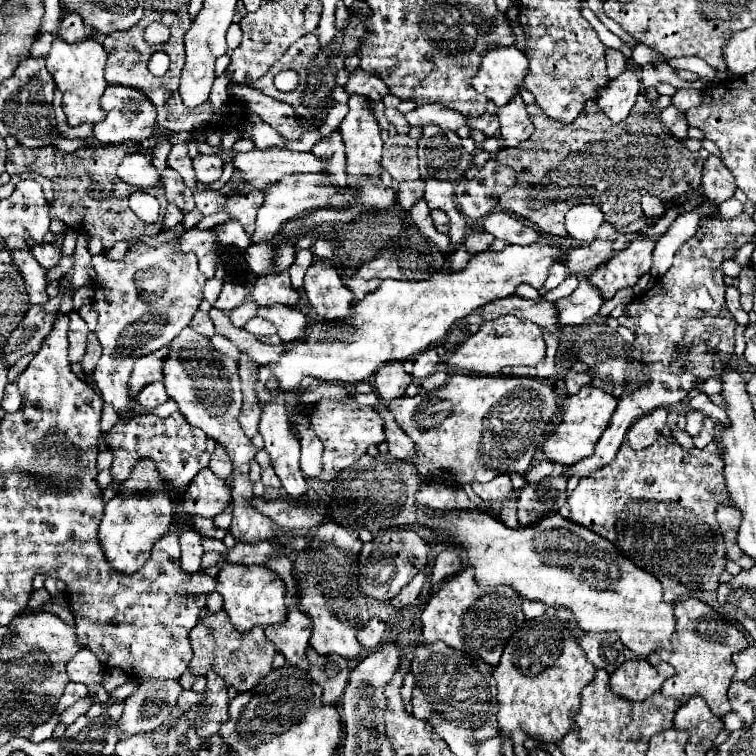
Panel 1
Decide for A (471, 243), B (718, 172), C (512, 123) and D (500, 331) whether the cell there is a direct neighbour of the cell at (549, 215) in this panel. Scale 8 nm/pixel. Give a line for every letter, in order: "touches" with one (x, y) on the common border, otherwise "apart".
A: apart
B: touches (701, 175)
C: touches (524, 140)
D: apart

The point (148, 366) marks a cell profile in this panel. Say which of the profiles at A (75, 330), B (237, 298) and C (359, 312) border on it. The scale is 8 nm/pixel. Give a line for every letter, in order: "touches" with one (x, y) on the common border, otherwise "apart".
A: apart
B: apart
C: apart

